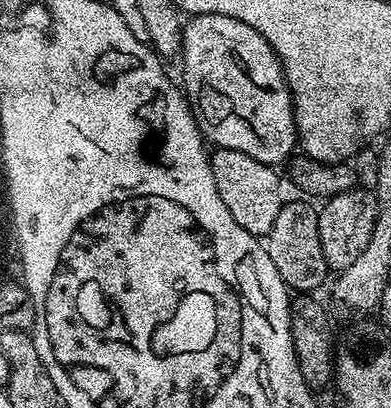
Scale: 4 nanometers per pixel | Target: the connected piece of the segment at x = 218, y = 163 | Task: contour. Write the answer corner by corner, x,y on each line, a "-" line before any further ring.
217,149
209,158
209,166
215,187
219,187
219,199
223,199
227,211
231,211
231,219
235,219
235,223
239,223
239,227
252,237
268,238
282,206
279,199
282,174
272,165
264,165
251,155
243,155
243,151
230,149

